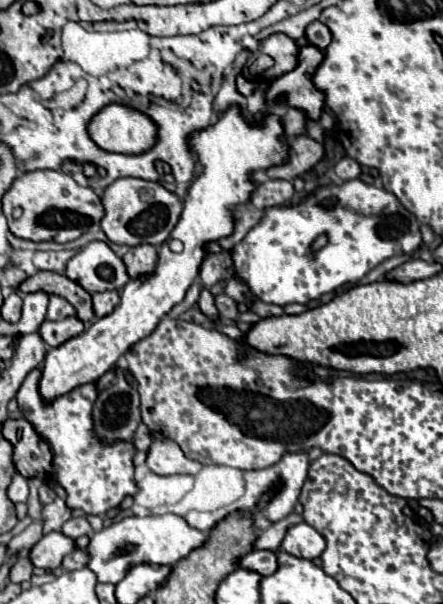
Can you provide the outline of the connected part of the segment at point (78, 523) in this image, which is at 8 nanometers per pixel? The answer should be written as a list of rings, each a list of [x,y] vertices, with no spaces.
[[[71,518],[71,520],[67,520],[67,522],[63,524],[61,532],[63,532],[65,536],[73,538],[73,540],[79,538],[79,536],[91,536],[91,534],[93,534],[93,530],[91,530],[91,526],[89,526],[89,522],[87,522],[85,518]]]

